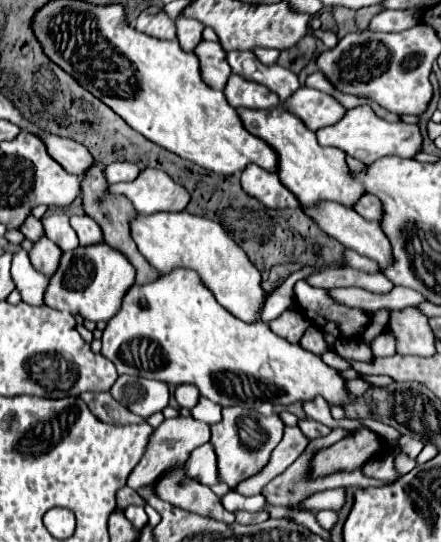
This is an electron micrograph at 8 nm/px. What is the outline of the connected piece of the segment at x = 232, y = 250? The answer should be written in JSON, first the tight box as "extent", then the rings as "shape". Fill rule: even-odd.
{"extent":[131,211,265,323],"shape":[[[187,211],[137,215],[131,221],[131,237],[143,257],[159,273],[169,273],[175,267],[193,269],[229,313],[249,323],[259,319],[259,313],[265,305],[265,291],[259,285],[261,273],[219,223]]]}

